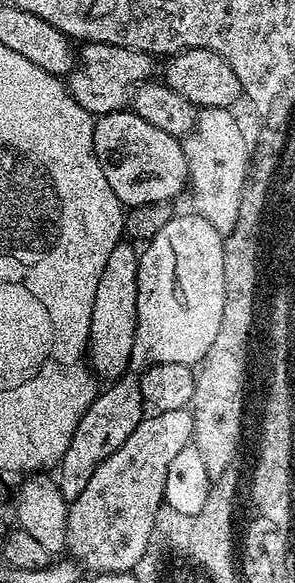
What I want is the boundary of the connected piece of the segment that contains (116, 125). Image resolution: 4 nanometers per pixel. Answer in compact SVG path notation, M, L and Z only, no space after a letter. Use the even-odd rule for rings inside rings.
M130 110L110 112L96 119L95 129L93 130L93 150L97 154L97 162L101 162L101 170L105 170L105 179L109 181L109 187L112 188L113 194L117 194L117 198L127 208L136 208L146 204L166 204L174 201L174 196L181 195L188 187L187 162L186 156L183 153L182 143L176 137L165 134L165 130L157 130L157 126L153 126L150 122L145 122L145 118L141 118L137 113Z

